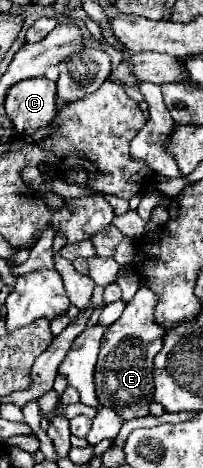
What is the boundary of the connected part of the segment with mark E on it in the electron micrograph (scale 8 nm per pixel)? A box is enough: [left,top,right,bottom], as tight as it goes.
[95,288,163,420]

